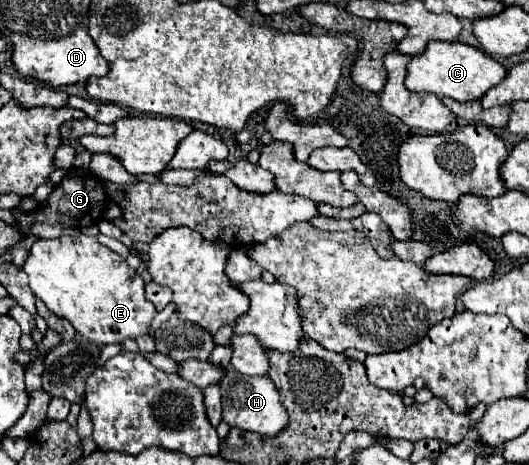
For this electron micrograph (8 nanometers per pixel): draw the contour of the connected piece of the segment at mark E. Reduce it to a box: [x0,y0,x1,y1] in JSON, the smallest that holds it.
[22,233,156,345]

